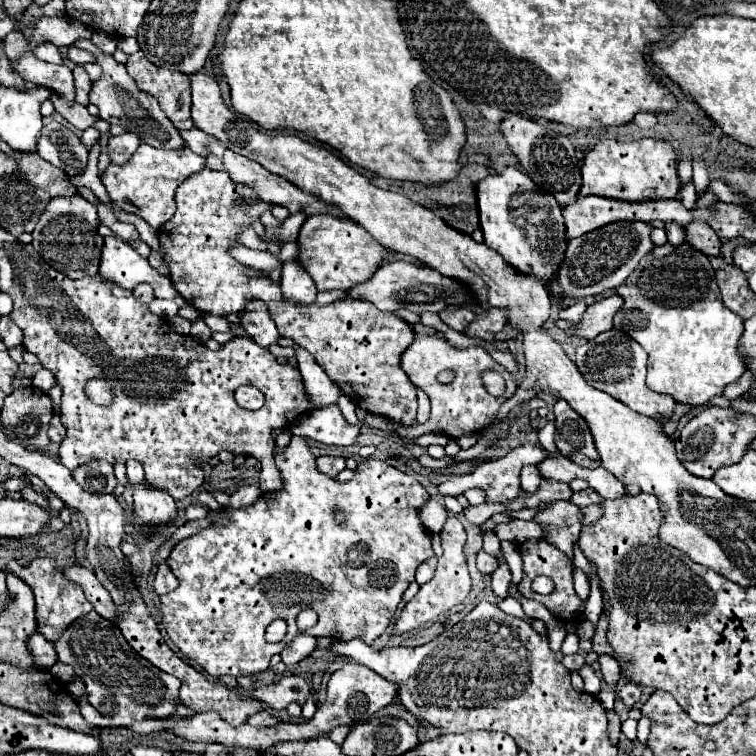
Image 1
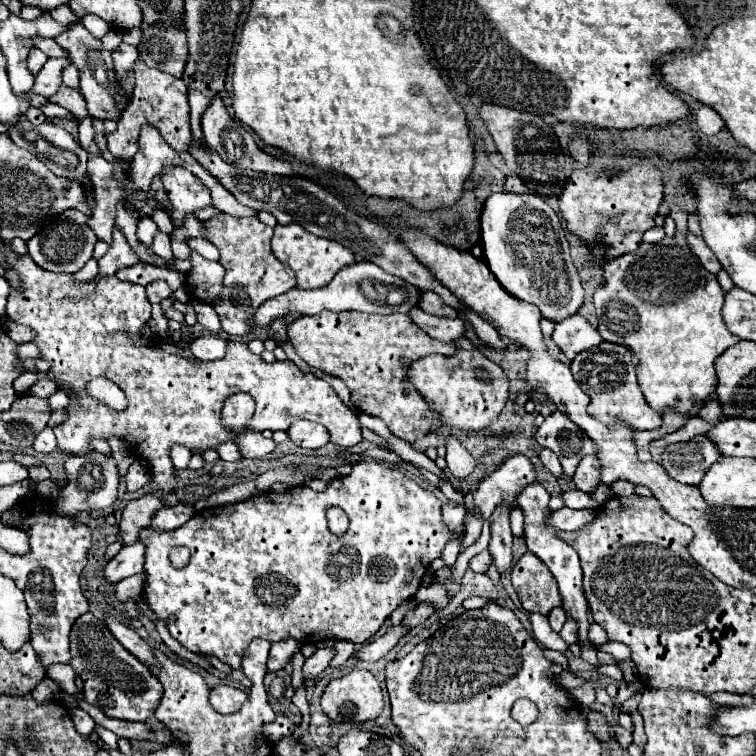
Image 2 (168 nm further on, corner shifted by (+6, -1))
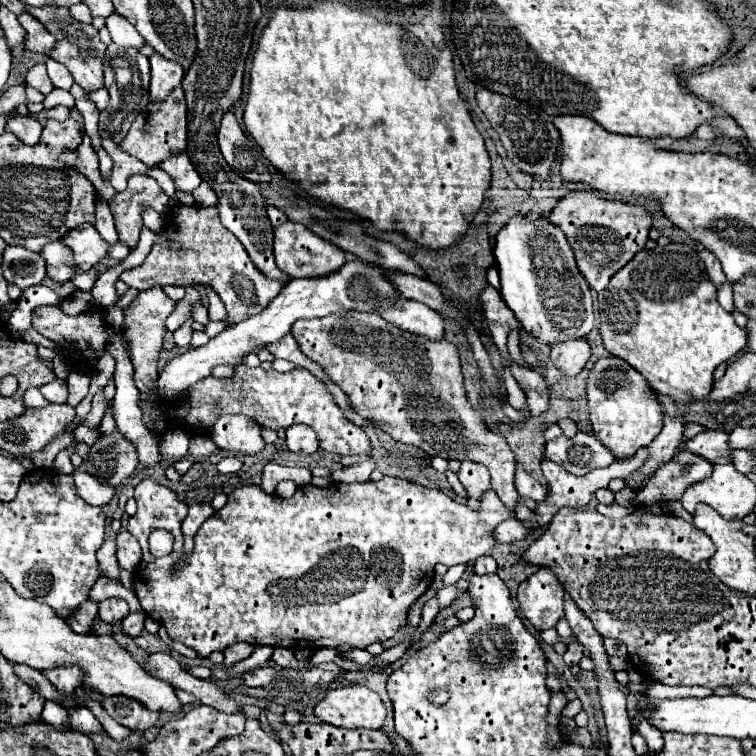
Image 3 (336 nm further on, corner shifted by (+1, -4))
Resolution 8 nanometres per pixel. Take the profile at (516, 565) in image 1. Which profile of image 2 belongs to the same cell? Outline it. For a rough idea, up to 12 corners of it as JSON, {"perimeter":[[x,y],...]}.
{"perimeter":[[528,614],[534,638],[550,650],[566,652],[568,646],[556,634],[548,618]]}

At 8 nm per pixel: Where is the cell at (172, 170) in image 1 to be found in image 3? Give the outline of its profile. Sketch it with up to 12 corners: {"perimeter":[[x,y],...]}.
{"perimeter":[[91,223],[69,231],[63,243],[87,271],[109,255],[111,245]]}

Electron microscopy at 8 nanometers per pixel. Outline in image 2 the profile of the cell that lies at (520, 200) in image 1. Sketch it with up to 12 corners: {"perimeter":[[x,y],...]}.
{"perimeter":[[496,192],[486,264],[552,322],[582,308],[566,232],[544,198]]}

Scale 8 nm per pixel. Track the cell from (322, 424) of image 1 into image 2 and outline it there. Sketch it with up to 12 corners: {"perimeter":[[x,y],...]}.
{"perimeter":[[294,422],[288,438],[302,448],[328,444],[316,422]]}

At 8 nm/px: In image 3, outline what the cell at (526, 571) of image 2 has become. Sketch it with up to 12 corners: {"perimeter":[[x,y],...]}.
{"perimeter":[[547,567],[517,589],[537,631],[563,617],[563,585]]}

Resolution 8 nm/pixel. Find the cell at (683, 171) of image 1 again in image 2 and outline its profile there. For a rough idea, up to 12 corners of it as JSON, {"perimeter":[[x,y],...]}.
{"perimeter":[[676,234],[604,266],[604,342],[646,402],[688,414],[740,342],[724,292]]}

